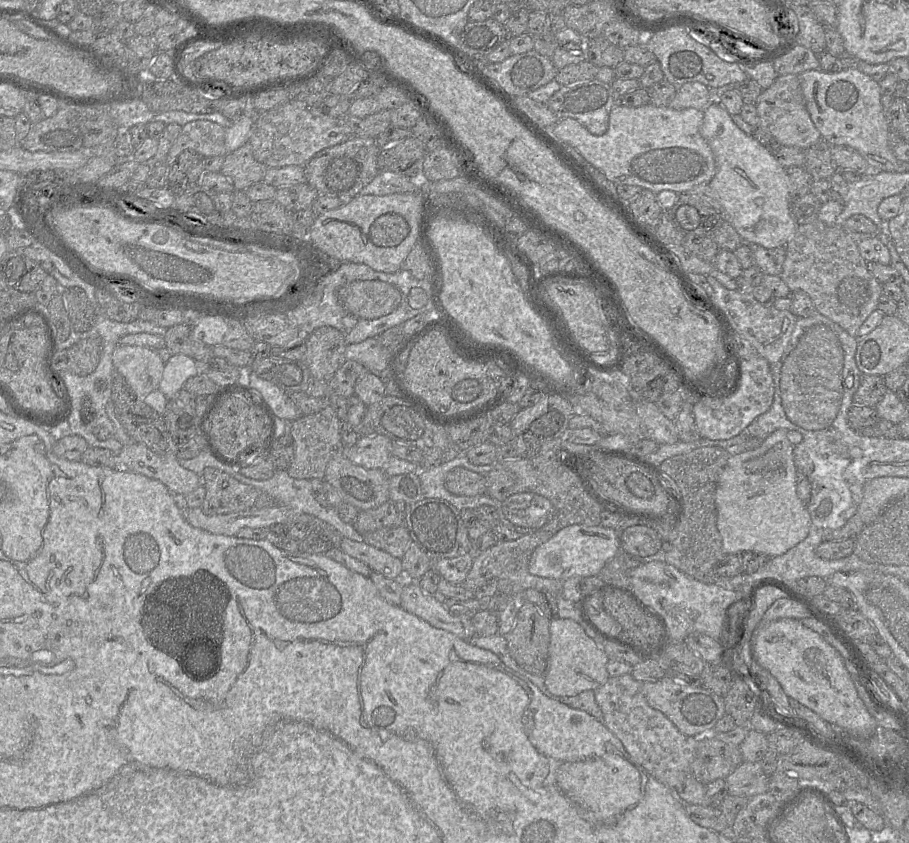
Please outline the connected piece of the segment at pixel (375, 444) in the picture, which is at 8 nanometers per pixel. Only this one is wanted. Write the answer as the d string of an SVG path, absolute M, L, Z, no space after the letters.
M361 435L350 448L342 447L342 454L367 469L382 469L391 456L391 443L383 435Z

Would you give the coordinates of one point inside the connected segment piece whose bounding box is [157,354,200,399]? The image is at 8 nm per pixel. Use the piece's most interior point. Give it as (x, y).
(178, 368)

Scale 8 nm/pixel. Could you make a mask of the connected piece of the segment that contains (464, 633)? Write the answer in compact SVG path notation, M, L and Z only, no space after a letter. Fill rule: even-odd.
M404 580L400 606L433 627L446 630L461 639L476 635L471 617L452 614L439 595L426 593L417 581Z

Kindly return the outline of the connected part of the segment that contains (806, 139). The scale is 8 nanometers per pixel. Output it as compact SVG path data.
M798 75L777 76L774 83L762 91L755 106L760 118L759 127L770 133L781 146L805 150L823 140L807 110Z

